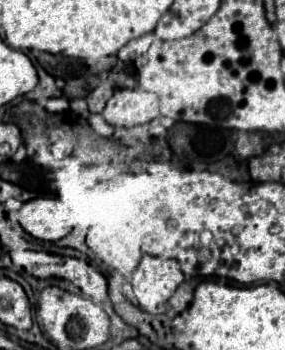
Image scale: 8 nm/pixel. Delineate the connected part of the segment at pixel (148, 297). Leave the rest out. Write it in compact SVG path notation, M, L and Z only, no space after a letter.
M145 255L131 277L135 297L149 307L165 303L181 281L183 273L175 259L159 259L153 255Z

